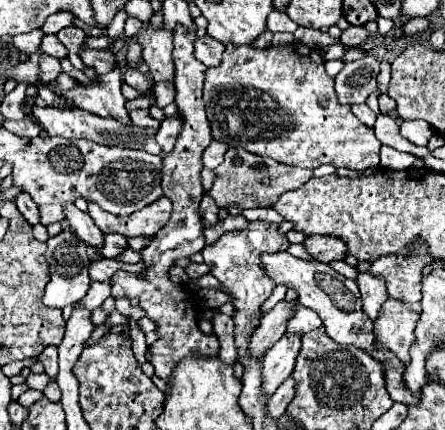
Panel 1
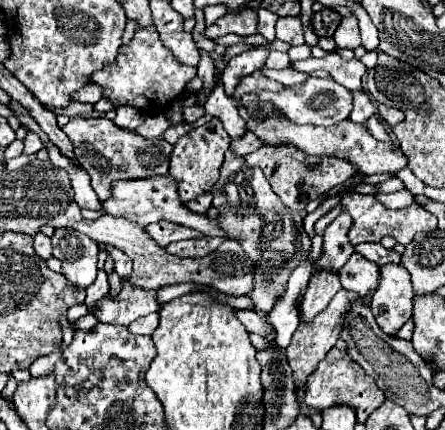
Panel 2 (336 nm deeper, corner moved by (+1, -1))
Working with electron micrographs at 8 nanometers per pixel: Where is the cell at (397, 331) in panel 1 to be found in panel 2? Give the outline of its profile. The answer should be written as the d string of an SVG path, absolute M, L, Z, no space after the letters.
M402 265L380 267L380 287L372 295L372 313L380 329L395 335L412 317L412 283L410 273Z

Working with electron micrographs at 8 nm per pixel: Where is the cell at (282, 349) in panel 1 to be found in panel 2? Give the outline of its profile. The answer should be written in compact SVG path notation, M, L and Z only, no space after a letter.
M314 273L308 283L308 291L304 293L304 299L300 303L300 323L310 323L320 311L328 307L328 303L340 289L342 285L336 273Z

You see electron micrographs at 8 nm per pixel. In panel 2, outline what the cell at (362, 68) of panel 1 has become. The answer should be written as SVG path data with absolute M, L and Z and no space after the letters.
M310 77L302 85L286 87L280 93L260 93L260 95L250 93L250 95L242 97L242 105L246 109L256 109L264 101L274 103L294 123L312 123L312 125L322 125L322 127L330 127L330 125L336 125L336 123L348 119L348 115L352 111L352 91L338 85L332 79L318 79L318 77Z

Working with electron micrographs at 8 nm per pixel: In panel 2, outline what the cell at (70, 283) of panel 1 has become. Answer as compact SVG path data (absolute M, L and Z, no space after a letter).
M56 229L52 247L52 255L62 261L62 275L72 287L86 289L94 283L98 273L98 245L90 237L70 229Z

